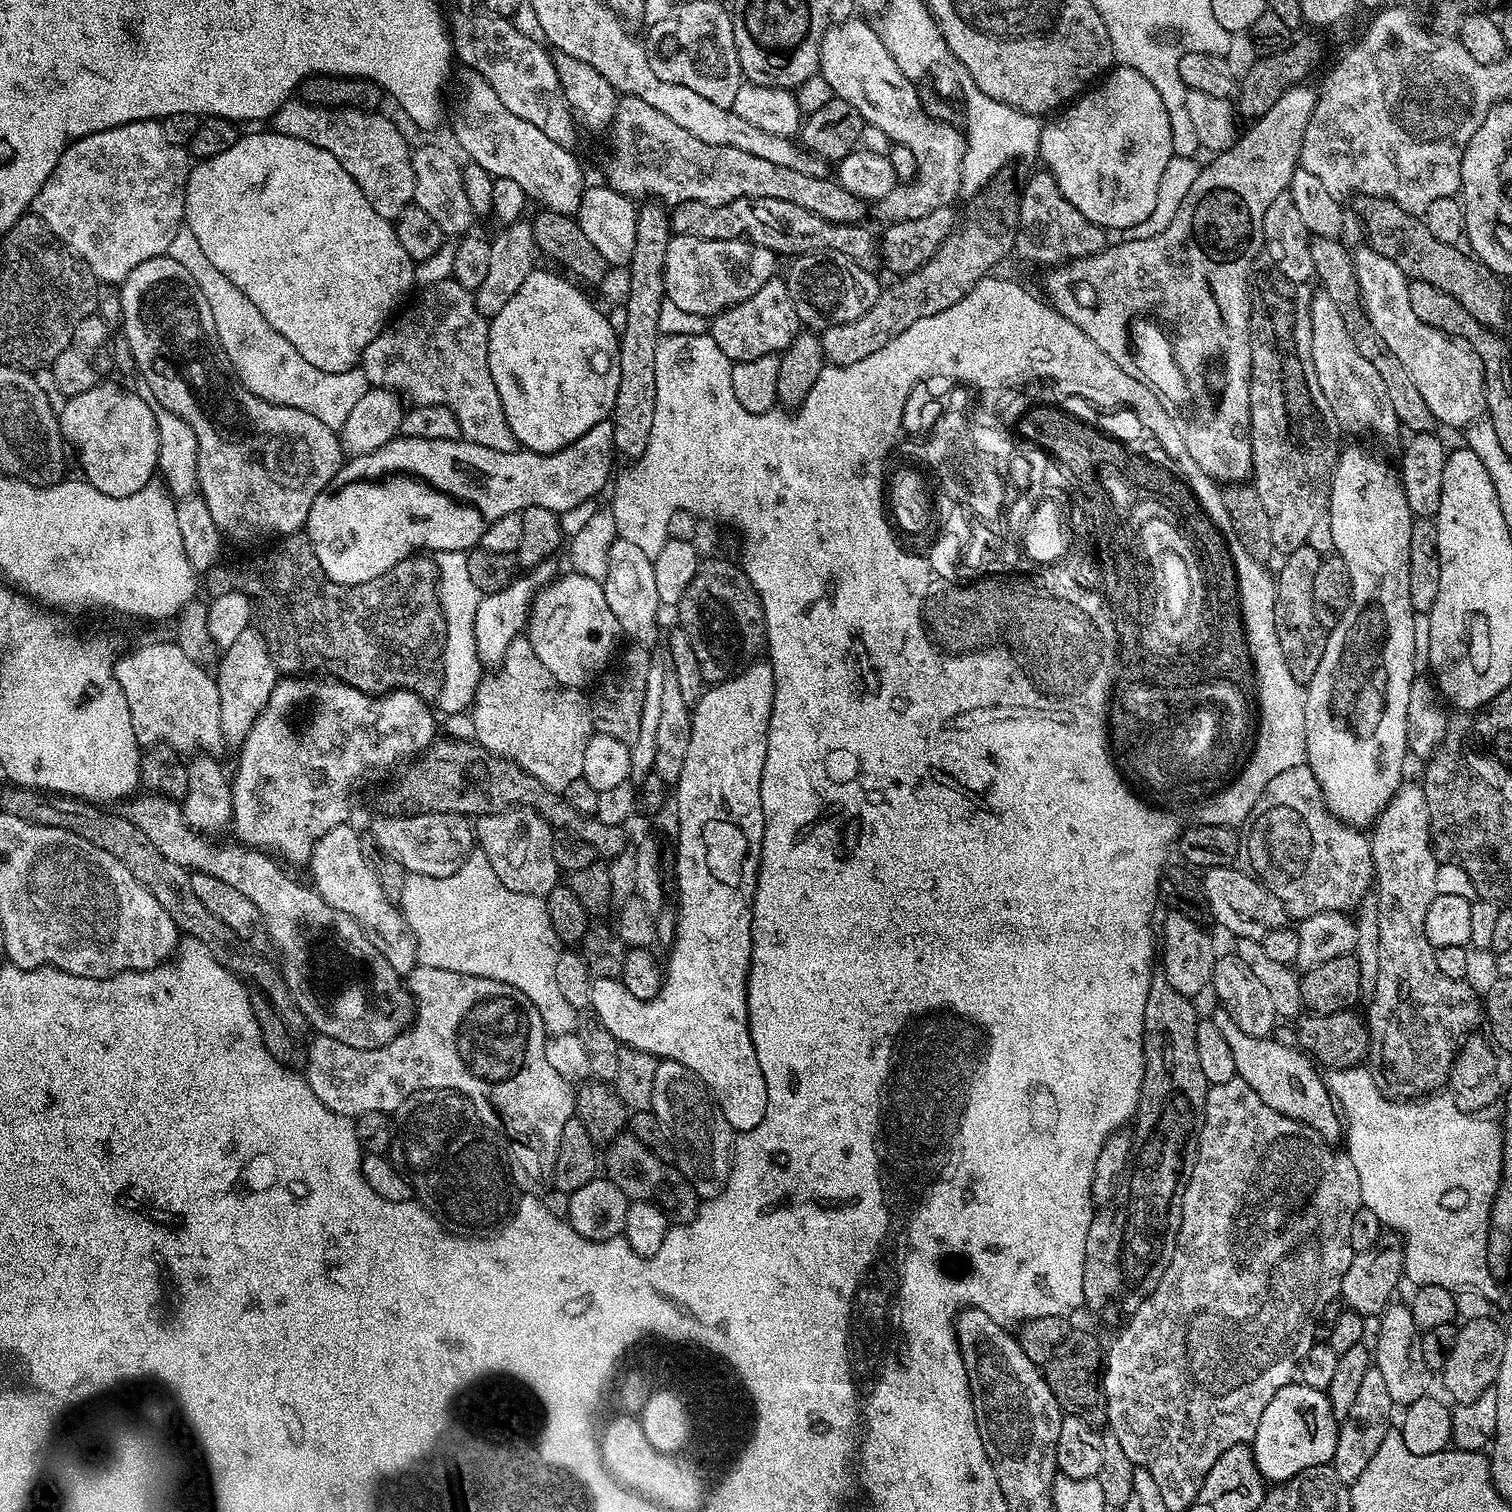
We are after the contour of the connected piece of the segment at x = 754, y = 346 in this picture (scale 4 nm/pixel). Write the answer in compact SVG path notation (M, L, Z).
M780 278L768 280L753 296L733 308L727 308L725 312L718 313L710 320L710 335L716 345L724 349L726 358L733 362L784 352L801 328L794 302L790 302L788 285Z

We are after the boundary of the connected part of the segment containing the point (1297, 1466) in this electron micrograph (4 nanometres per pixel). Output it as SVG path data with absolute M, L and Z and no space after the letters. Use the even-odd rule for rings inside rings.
M1293 1382L1282 1386L1282 1390L1270 1398L1266 1410L1262 1410L1256 1437L1250 1442L1256 1465L1265 1481L1283 1482L1310 1466L1332 1464L1337 1459L1338 1419L1332 1413L1328 1395L1325 1389Z

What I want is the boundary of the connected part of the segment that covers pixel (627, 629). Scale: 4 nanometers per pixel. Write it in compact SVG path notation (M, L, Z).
M618 538L610 546L606 562L606 578L602 581L606 602L618 618L621 633L627 636L652 636L656 632L656 614L662 610L654 582L653 557L642 554L639 546Z

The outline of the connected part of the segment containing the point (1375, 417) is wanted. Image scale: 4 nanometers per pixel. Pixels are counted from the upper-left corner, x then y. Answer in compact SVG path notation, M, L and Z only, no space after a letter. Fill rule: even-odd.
M1323 290L1313 291L1310 302L1310 358L1314 362L1314 374L1318 374L1318 386L1322 386L1322 394L1326 394L1326 402L1330 402L1330 410L1334 410L1345 433L1368 431L1380 440L1392 440L1401 434L1401 424L1395 417L1381 375L1358 354L1341 310Z

